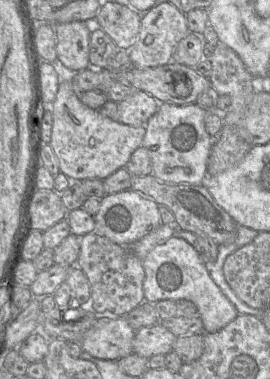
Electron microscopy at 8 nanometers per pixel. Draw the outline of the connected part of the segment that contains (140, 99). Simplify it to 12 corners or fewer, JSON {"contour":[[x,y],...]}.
{"contour":[[144,91],[118,103],[117,121],[145,126],[159,101]]}

